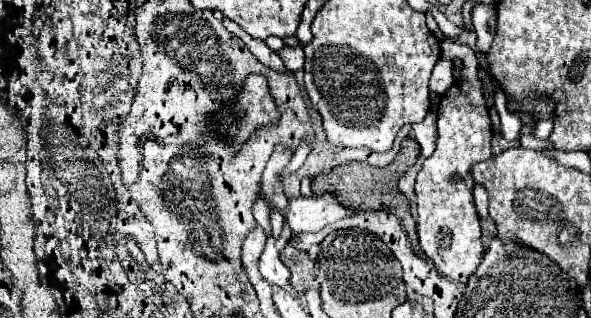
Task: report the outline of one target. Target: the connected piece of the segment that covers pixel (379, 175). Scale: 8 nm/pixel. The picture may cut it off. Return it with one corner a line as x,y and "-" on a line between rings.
395,160
393,164
389,164
385,168
375,168
375,166
365,164
365,162
349,162
349,164
335,166
333,170
325,172
325,174
315,176
311,186
313,186
313,192
317,196
319,194
333,194
333,196
337,196
337,202
341,202
343,206
351,206
351,210
355,210
355,212
359,212
359,210
389,210
391,214
395,214
401,220
401,226
403,226
403,230
407,232
407,236
411,240
413,252
417,256
421,256
421,248
417,244
415,220
409,212
409,200
397,190
399,176
403,174
405,168
409,168
409,166
401,164
399,160

